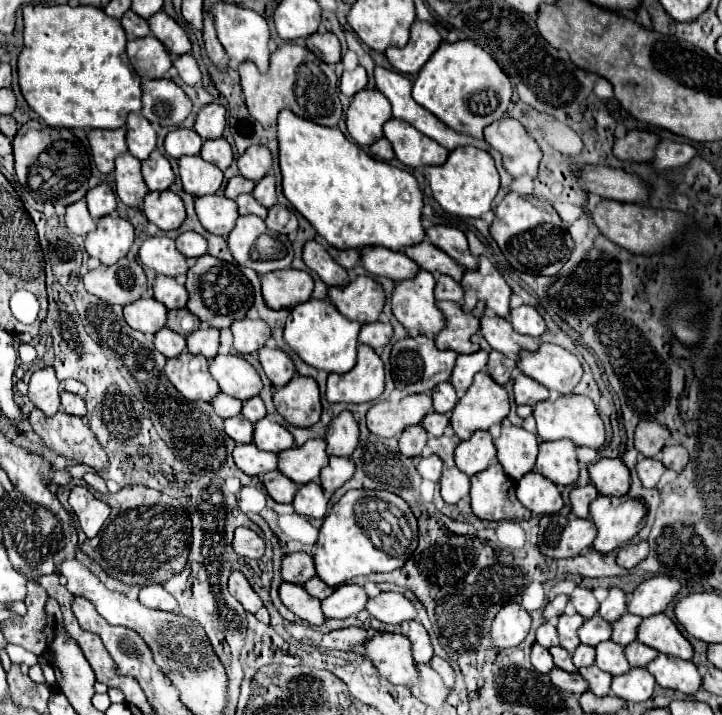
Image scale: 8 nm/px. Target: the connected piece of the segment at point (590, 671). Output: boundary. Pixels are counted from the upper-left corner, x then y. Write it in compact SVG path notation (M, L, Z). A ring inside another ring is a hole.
M590 665L590 667L584 667L580 669L580 675L590 683L590 691L598 697L604 697L610 693L610 681L612 681L612 675L598 669L596 665Z

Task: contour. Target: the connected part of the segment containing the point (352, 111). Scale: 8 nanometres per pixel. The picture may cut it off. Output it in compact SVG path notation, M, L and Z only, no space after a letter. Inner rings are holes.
M362 89L352 97L346 127L358 145L370 147L382 137L382 125L388 119L392 119L388 99L378 89Z

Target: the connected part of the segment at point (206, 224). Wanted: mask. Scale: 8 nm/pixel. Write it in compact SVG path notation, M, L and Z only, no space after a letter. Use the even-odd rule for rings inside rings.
M206 195L196 199L196 213L206 231L226 237L238 219L238 205L228 197Z

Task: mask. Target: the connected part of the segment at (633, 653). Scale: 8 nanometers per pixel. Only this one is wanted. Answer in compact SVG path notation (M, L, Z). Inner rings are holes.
M632 641L630 645L626 645L626 657L630 661L632 667L646 667L652 659L658 657L658 651L640 643L640 641Z

